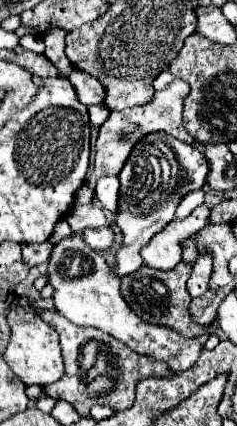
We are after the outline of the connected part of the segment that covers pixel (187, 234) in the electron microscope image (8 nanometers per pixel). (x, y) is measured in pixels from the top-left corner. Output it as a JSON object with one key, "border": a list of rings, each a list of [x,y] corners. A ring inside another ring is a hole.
{"border":[[[202,204],[190,218],[176,218],[176,222],[170,222],[148,242],[148,246],[142,248],[144,262],[156,270],[174,270],[182,262],[182,242],[198,234],[210,222],[210,210],[210,206]]]}

